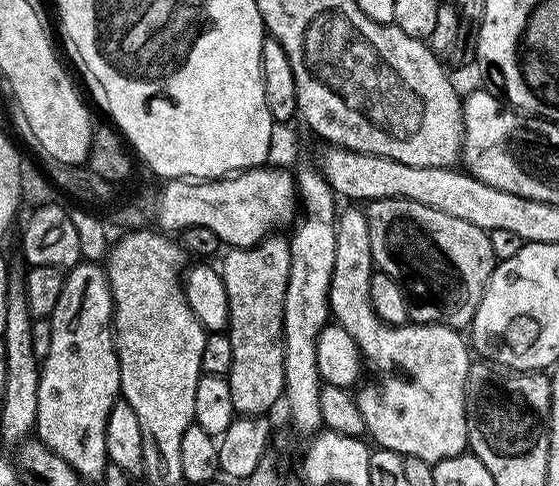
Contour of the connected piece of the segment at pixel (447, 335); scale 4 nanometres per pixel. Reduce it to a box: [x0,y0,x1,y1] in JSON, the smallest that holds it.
[330,204,472,463]

